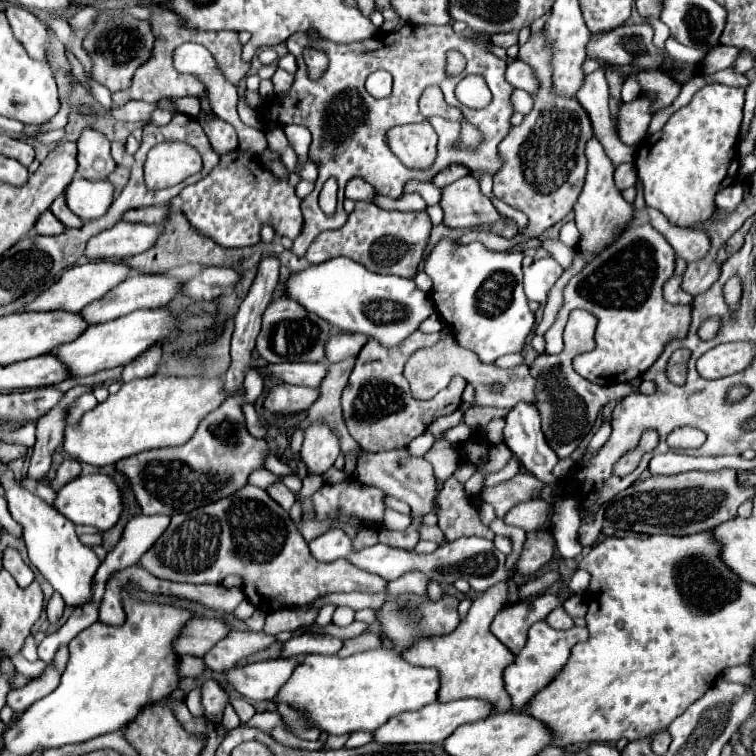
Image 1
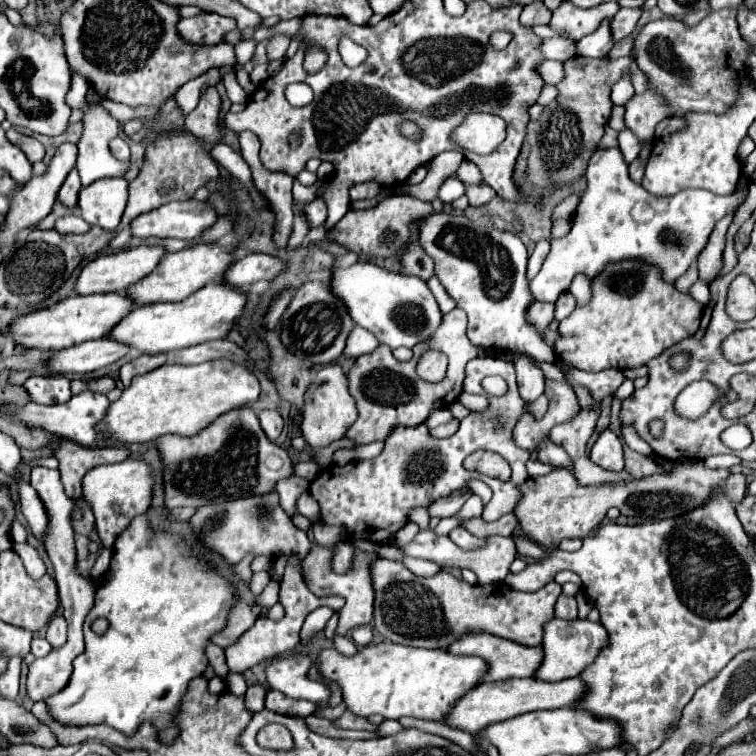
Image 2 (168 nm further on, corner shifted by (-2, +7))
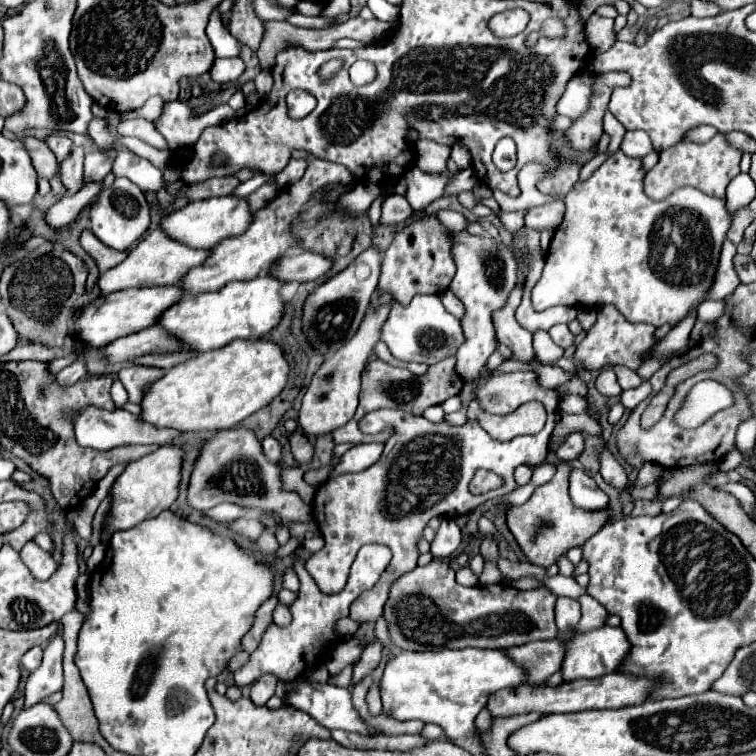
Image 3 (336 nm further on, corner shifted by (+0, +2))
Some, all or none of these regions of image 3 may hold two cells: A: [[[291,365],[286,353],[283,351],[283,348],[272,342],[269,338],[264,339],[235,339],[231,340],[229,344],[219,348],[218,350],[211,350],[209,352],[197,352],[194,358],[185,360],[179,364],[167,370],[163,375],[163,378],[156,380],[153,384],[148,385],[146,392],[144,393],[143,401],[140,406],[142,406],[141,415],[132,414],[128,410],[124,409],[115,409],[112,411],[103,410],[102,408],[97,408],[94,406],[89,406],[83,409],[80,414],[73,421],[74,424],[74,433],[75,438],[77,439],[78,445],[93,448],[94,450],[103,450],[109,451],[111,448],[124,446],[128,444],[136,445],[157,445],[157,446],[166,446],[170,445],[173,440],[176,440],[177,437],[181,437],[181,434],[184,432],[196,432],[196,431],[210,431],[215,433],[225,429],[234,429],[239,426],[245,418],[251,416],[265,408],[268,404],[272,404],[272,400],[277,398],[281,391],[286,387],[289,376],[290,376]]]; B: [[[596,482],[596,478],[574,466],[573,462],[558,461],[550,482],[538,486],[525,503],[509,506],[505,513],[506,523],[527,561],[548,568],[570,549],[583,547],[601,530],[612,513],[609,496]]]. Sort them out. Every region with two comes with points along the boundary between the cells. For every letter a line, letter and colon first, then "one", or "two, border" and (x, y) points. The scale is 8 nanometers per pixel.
A: two, border (140, 415), (141, 419), (152, 425), (171, 427), (182, 432)
B: two, border (574, 466), (569, 474), (569, 496), (571, 499), (585, 510), (608, 510)

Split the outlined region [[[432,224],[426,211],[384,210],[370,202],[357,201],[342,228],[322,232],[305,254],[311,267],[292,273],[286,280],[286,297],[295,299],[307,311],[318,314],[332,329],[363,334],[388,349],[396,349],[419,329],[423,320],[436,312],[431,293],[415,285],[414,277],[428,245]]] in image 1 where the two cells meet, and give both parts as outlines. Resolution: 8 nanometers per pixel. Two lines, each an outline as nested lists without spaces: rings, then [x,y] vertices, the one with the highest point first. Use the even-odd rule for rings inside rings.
[[[357,201],[355,210],[348,214],[347,223],[342,228],[316,236],[304,257],[311,265],[335,257],[347,257],[379,274],[414,279],[428,245],[431,228],[426,211],[384,210],[373,203]]]
[[[335,257],[327,262],[311,265],[302,272],[292,273],[289,280],[286,280],[285,287],[286,297],[295,299],[307,311],[318,314],[332,329],[363,334],[363,337],[377,341],[388,349],[402,345],[403,341],[419,329],[423,320],[436,312],[431,293],[417,287],[414,279],[379,274],[347,257]]]

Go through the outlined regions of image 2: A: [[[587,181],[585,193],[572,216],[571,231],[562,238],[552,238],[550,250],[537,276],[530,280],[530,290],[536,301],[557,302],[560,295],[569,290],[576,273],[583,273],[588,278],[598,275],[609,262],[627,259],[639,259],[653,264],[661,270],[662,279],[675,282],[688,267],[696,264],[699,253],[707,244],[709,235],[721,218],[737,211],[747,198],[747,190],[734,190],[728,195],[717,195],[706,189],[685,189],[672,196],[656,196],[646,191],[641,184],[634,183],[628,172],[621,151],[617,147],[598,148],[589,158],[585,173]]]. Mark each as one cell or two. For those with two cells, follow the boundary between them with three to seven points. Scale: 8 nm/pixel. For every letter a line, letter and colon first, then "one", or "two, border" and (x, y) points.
A: one

